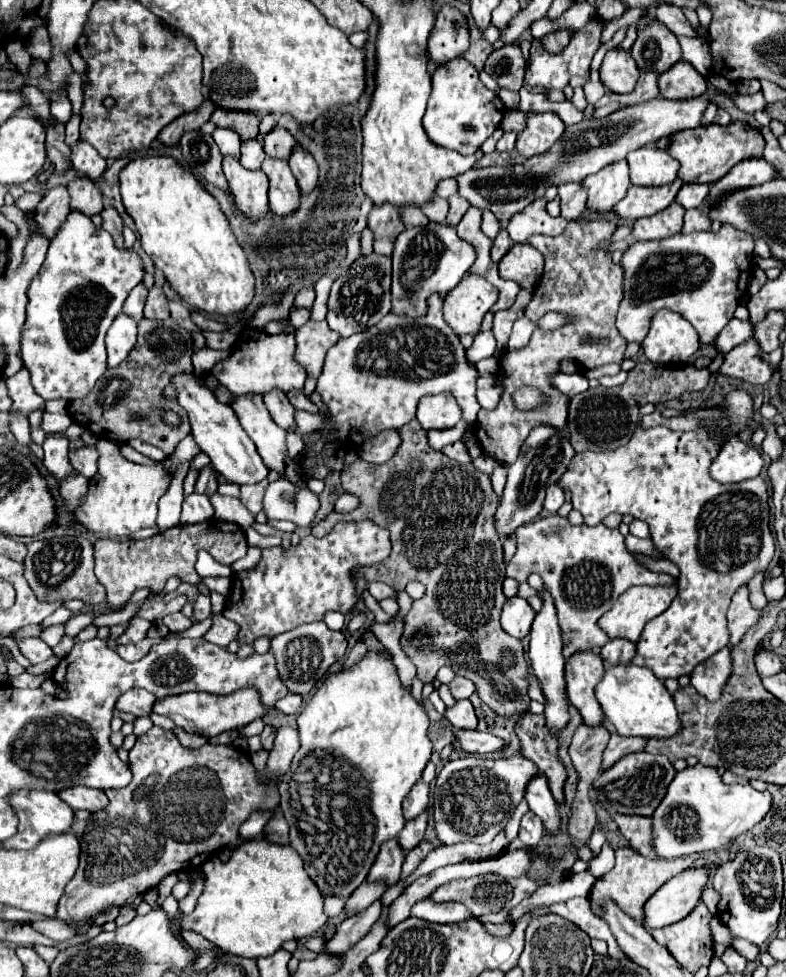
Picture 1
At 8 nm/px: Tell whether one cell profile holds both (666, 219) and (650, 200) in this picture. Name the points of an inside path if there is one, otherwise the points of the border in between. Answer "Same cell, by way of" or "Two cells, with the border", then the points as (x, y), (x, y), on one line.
Two cells, with the border (631, 223), (635, 223), (635, 220), (639, 220), (639, 218), (649, 217), (657, 212), (661, 212), (661, 210), (665, 210), (675, 201)

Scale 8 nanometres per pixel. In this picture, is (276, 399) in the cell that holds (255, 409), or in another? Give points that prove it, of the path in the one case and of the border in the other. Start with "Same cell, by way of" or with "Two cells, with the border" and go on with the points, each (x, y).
Two cells, with the border (263, 395), (265, 406), (273, 417), (274, 423), (277, 423), (278, 427), (284, 428), (289, 432)

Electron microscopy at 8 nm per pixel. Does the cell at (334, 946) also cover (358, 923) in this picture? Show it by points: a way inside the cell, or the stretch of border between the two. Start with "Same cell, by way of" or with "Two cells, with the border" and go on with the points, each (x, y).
Same cell, by way of (348, 935)

